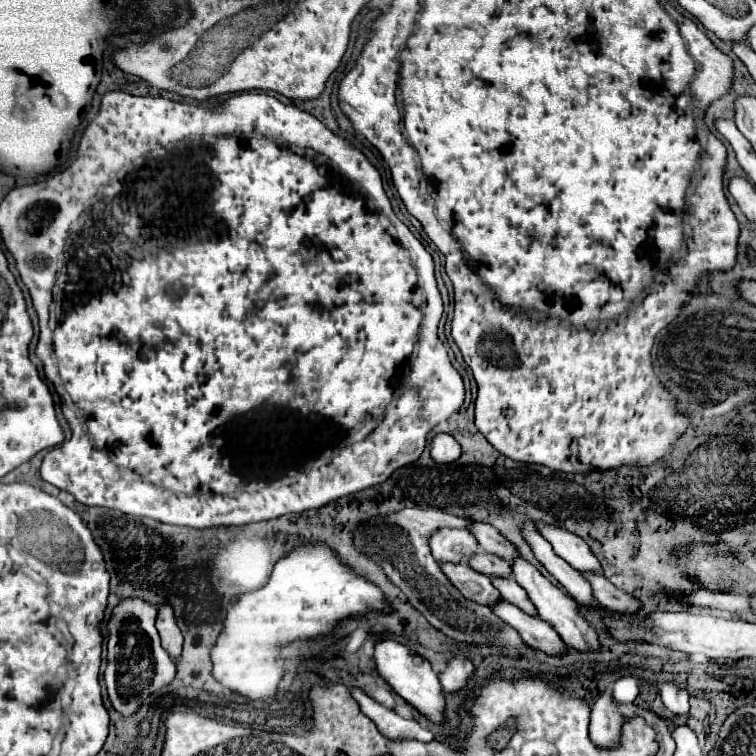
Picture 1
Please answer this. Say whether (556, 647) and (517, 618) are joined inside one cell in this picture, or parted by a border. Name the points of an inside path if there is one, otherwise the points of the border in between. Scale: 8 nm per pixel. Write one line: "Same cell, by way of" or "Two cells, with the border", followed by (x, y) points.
Same cell, by way of (534, 628)

